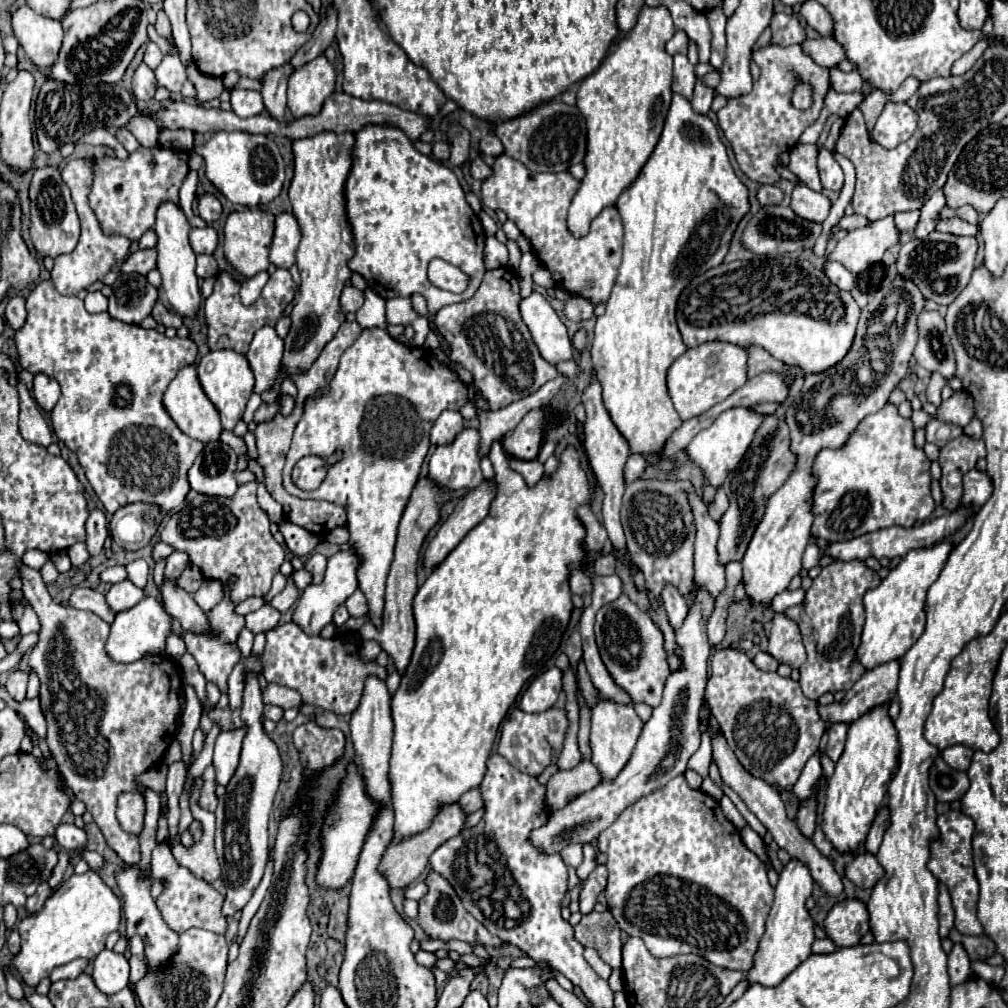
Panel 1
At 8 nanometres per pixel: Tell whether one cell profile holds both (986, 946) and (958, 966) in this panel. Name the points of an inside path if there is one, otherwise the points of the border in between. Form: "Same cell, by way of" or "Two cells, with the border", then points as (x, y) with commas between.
Two cells, with the border (954, 943), (963, 943), (963, 946), (965, 947), (967, 954), (969, 955), (970, 961)

